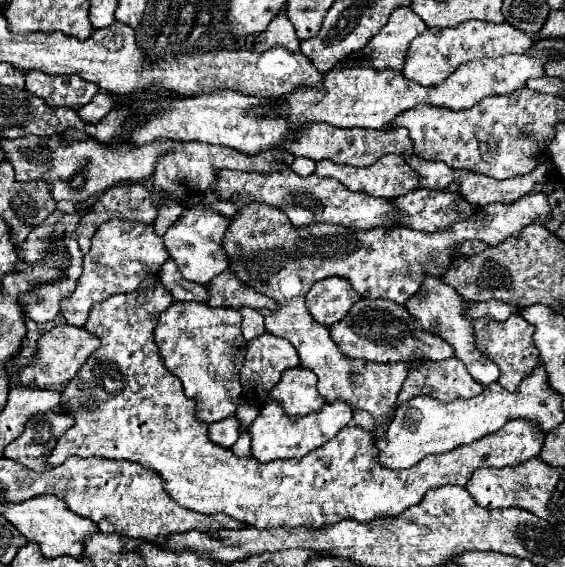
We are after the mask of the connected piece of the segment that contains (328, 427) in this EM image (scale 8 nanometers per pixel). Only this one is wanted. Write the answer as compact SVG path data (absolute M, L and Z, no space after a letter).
M268 402L262 406L260 414L256 416L256 420L250 426L250 438L252 438L252 456L260 462L270 462L276 458L302 458L306 456L306 452L322 446L324 442L328 442L330 438L334 438L348 422L352 420L352 410L342 402L332 402L332 404L324 404L322 410L312 412L308 416L302 418L288 418L282 410L280 404L276 402Z

